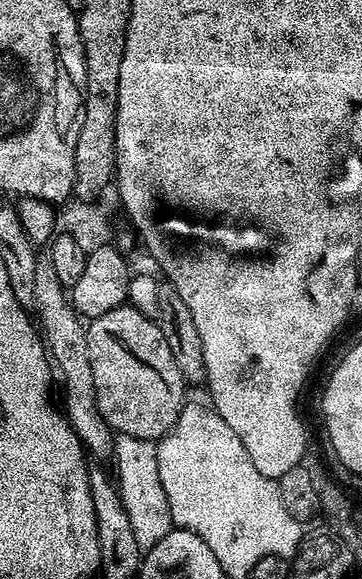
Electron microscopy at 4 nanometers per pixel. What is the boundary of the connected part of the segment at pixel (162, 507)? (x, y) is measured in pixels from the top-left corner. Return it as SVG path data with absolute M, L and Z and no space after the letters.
M116 435L113 463L113 476L117 481L125 513L133 526L137 546L141 550L157 546L157 542L161 542L161 538L165 538L173 530L173 525L169 498L165 498L165 486L161 486L161 470L157 470L156 441Z

